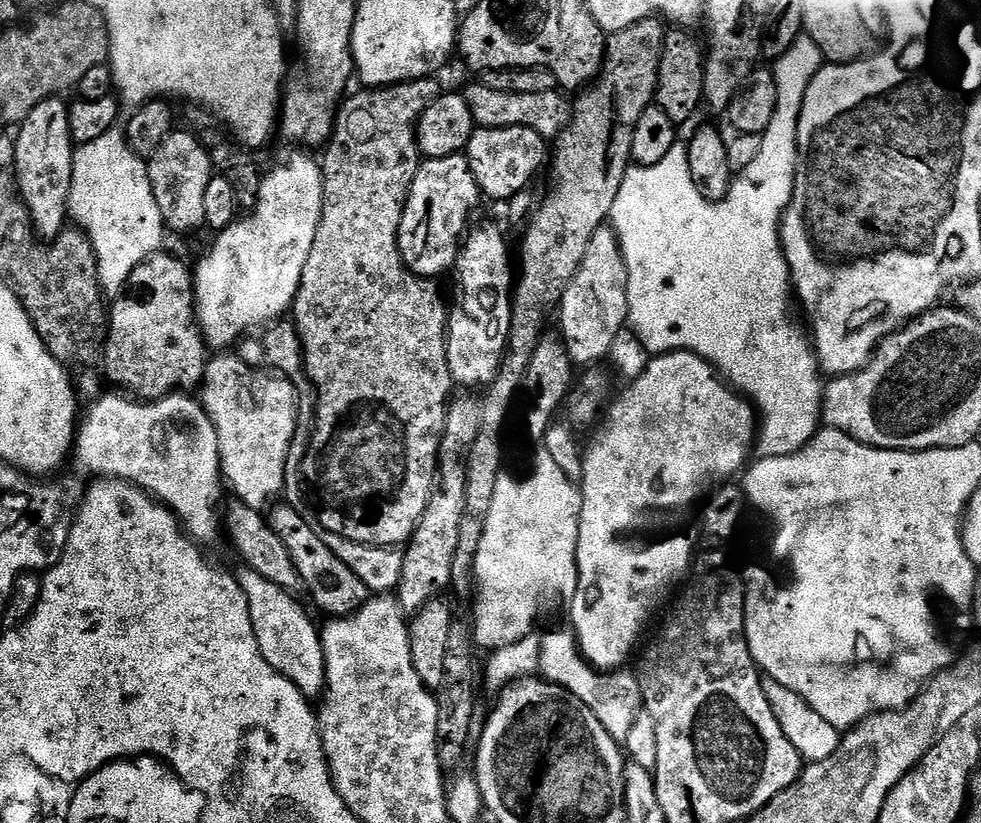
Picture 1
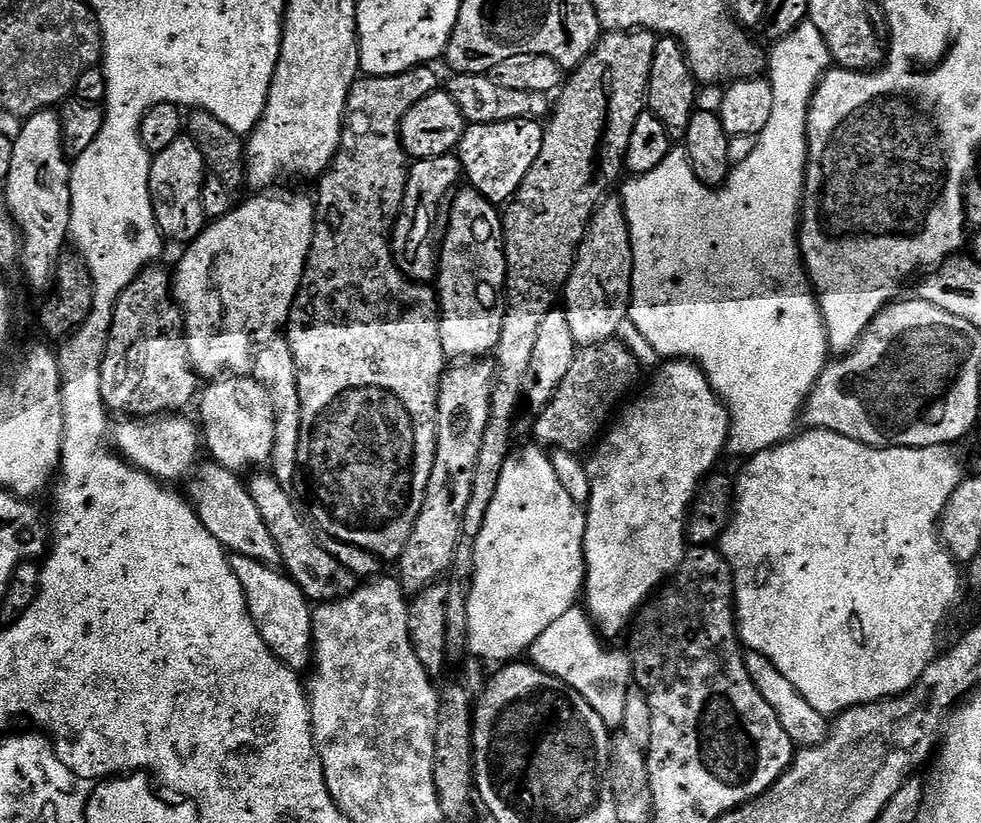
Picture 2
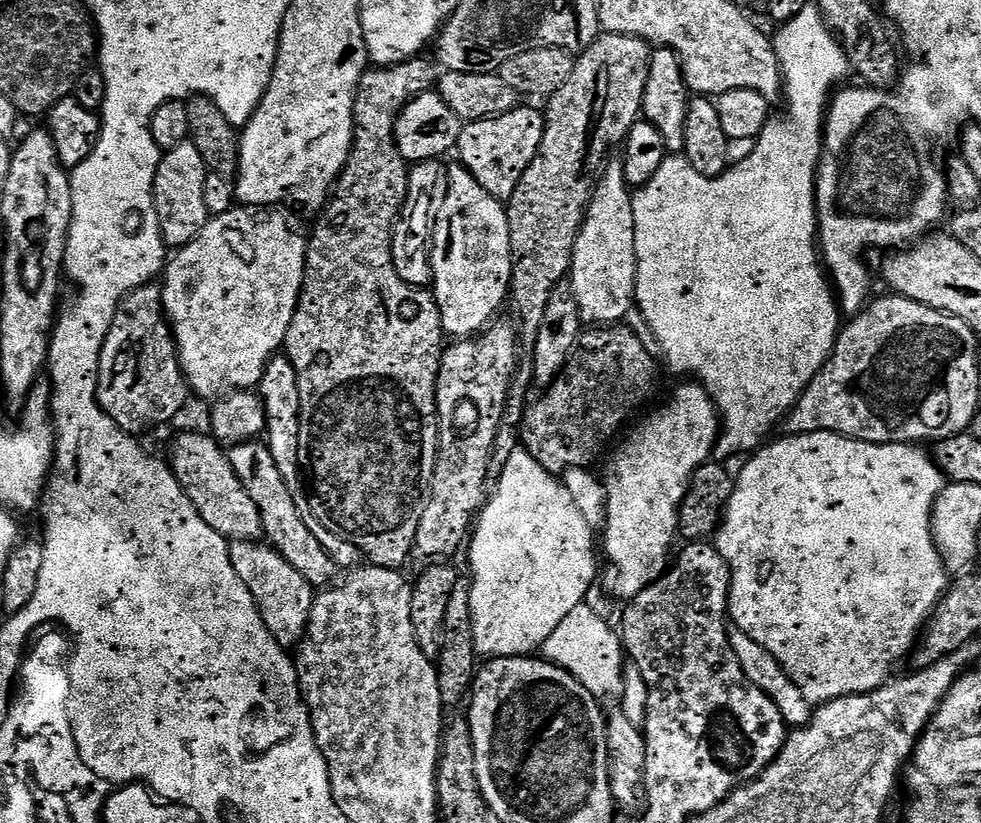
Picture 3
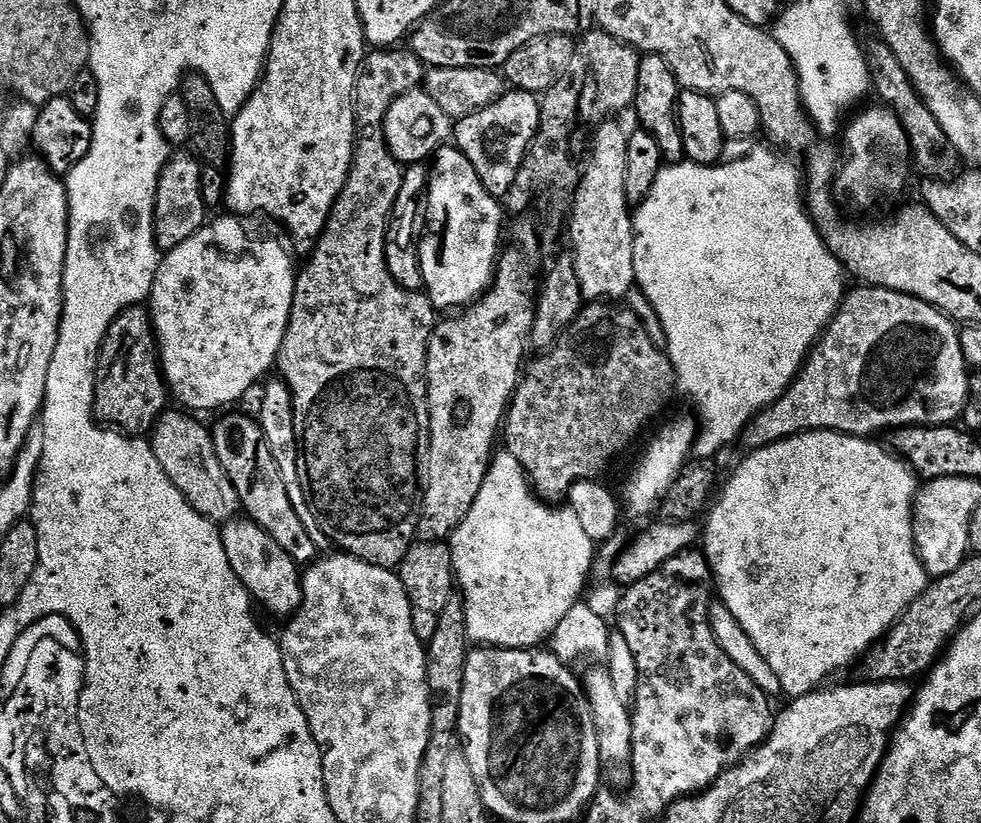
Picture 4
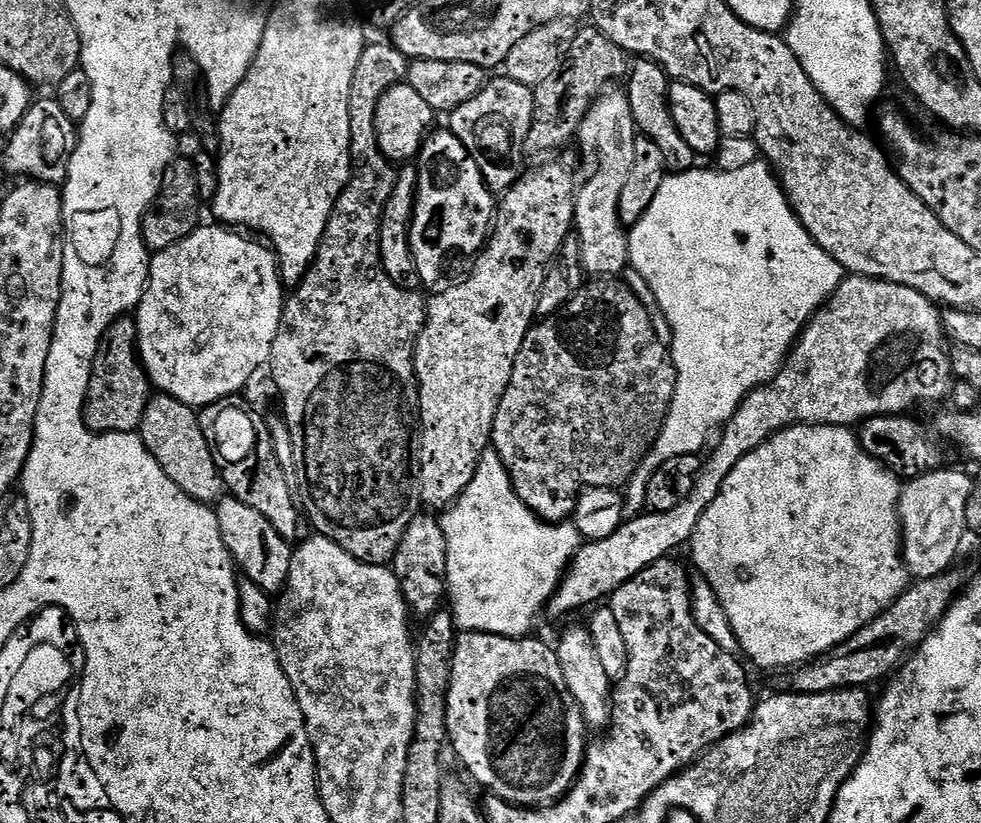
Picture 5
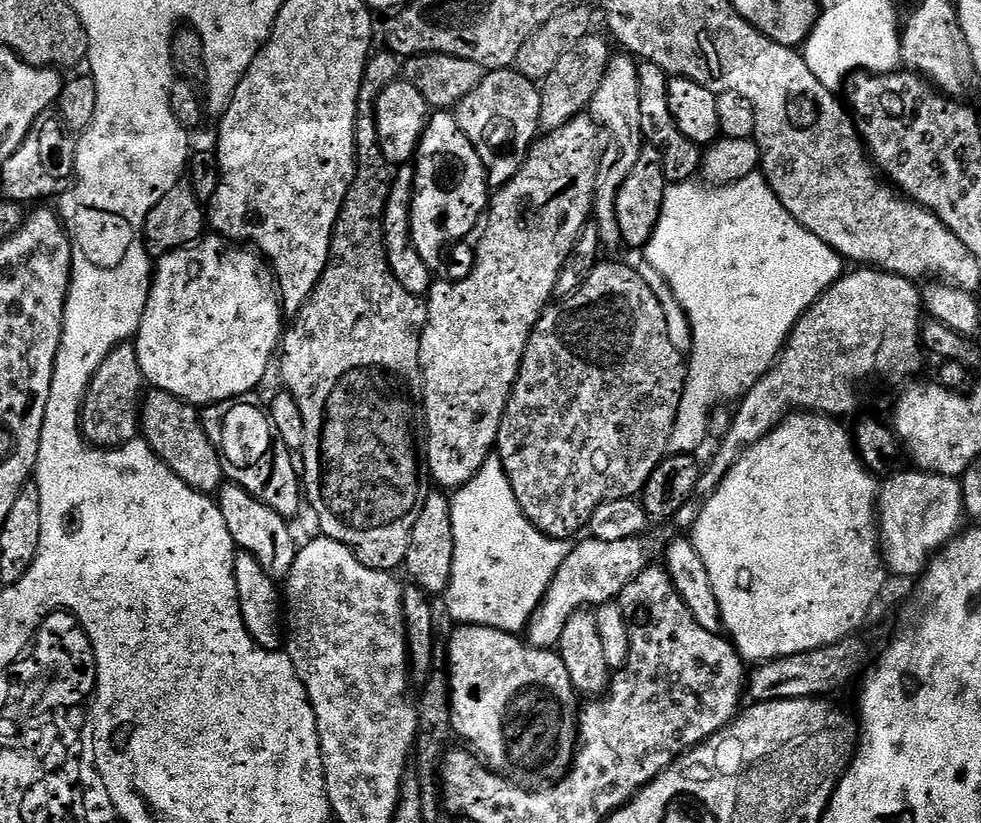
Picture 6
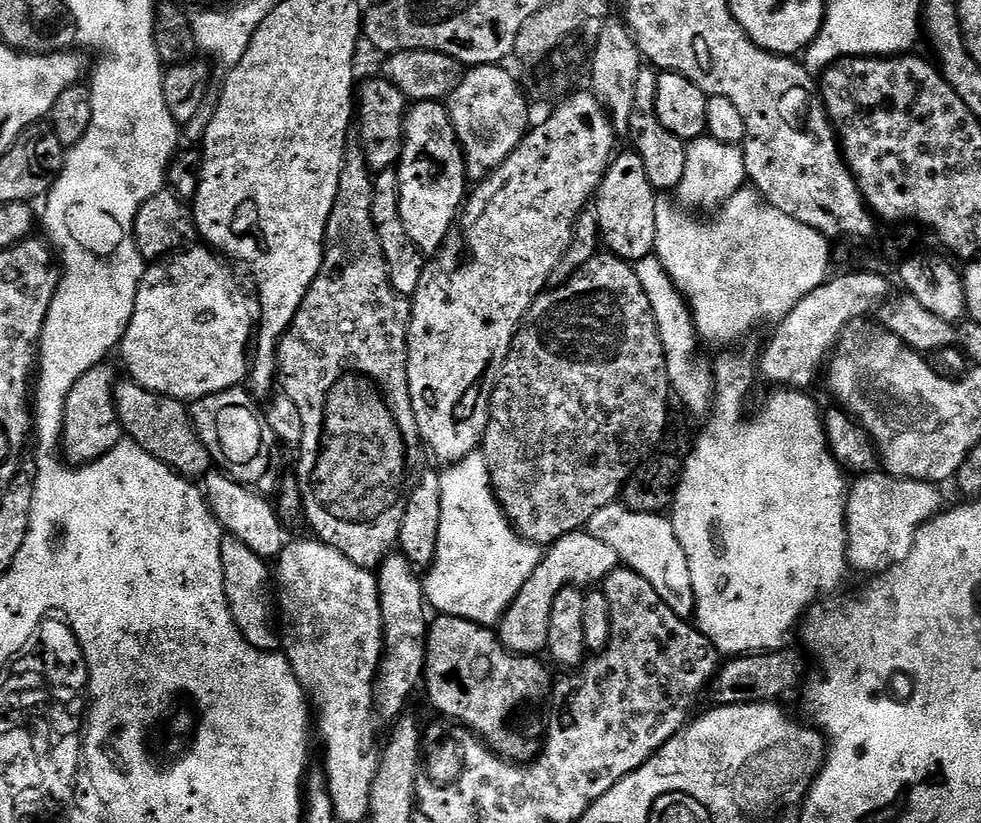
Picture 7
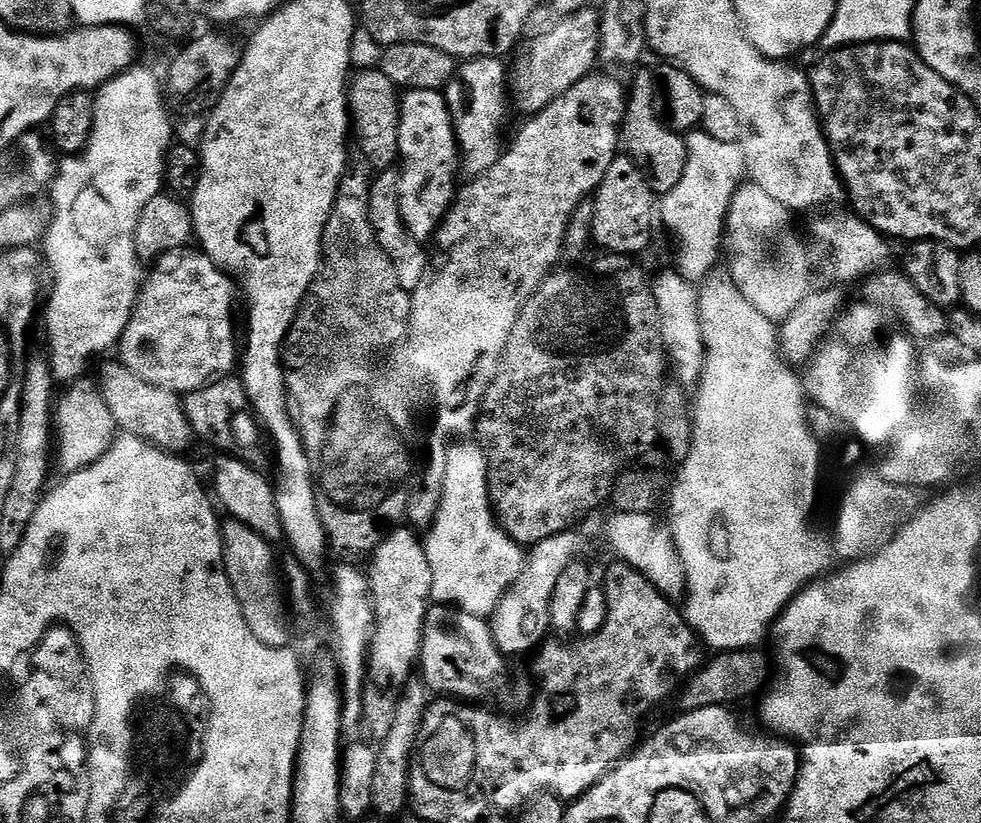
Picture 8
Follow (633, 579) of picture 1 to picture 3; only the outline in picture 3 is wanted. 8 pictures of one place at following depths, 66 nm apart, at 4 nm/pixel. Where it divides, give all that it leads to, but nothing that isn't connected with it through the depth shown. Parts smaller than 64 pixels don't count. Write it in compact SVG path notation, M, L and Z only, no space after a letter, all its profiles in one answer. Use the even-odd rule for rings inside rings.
M684 382L688 384L680 384L668 396L668 401L661 408L656 408L620 445L616 448L616 453L608 460L608 469L602 475L602 487L604 489L604 513L602 515L602 529L604 528L604 556L608 559L608 569L603 569L602 580L604 576L604 584L616 596L624 596L623 598L631 598L636 596L647 586L652 583L654 573L665 563L664 555L668 552L668 547L672 544L672 539L678 536L678 511L680 508L681 498L684 496L684 490L687 487L688 479L692 476L692 472L700 465L707 464L710 460L712 449L715 447L715 440L718 435L720 424L715 405L709 399L707 392L700 384L695 382Z

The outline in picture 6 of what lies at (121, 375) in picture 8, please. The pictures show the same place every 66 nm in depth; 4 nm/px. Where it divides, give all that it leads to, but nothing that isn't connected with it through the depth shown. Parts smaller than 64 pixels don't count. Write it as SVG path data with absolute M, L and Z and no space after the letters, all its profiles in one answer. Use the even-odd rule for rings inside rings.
M149 391L142 400L140 426L148 447L166 466L170 466L170 470L174 470L174 474L178 474L178 478L182 478L182 482L194 490L209 494L215 493L225 483L220 453L210 442L201 413L193 405L169 392Z

